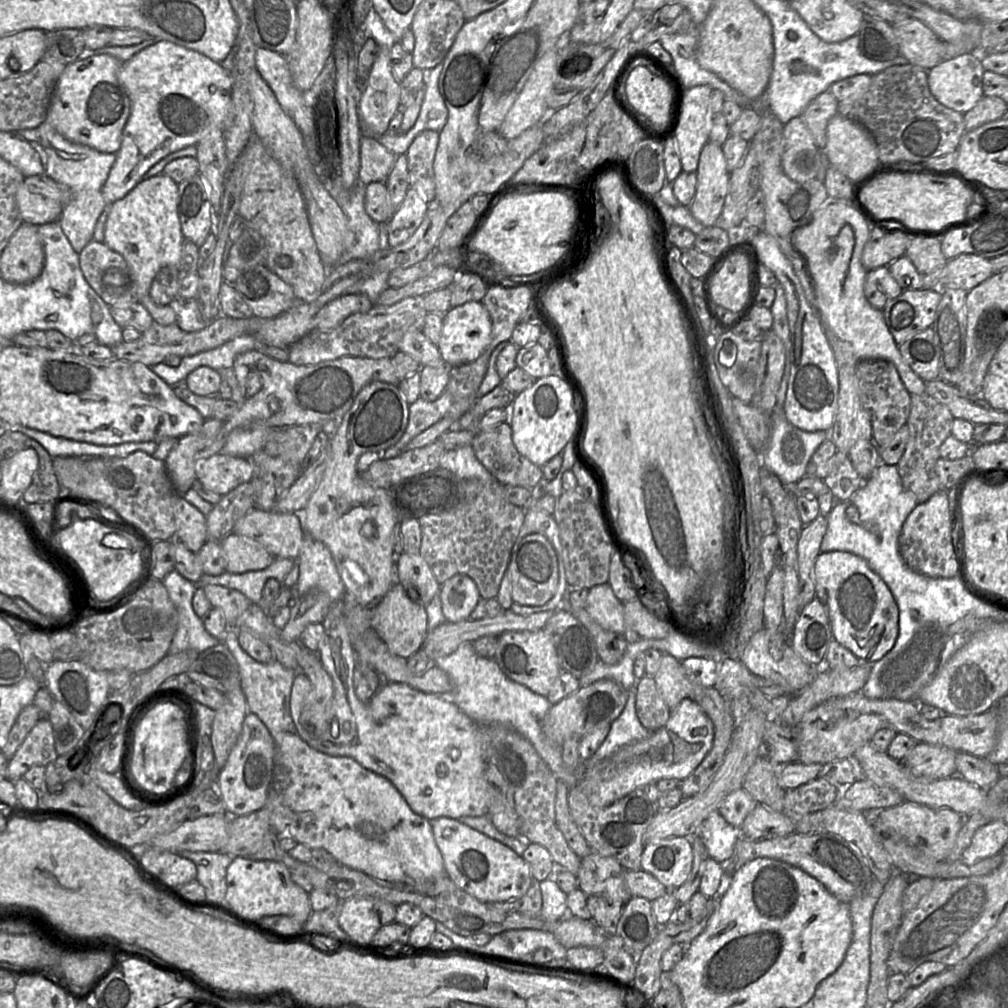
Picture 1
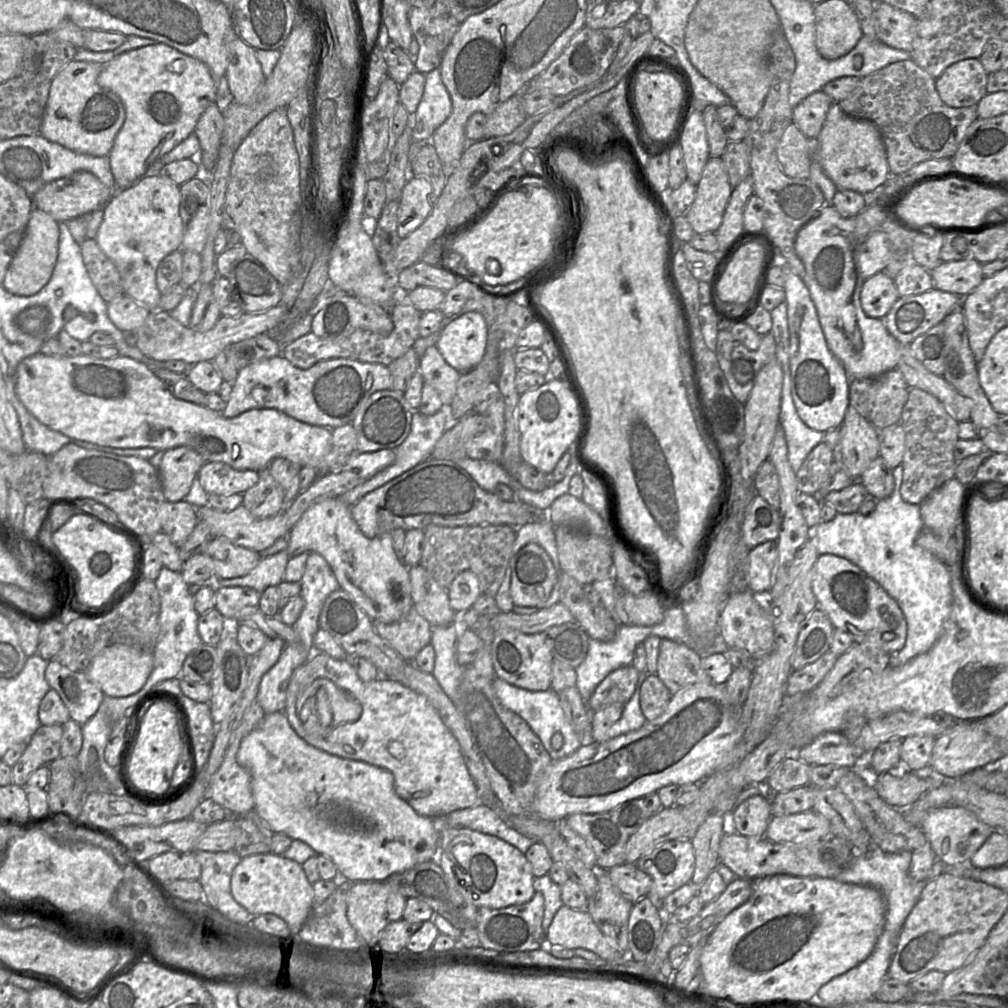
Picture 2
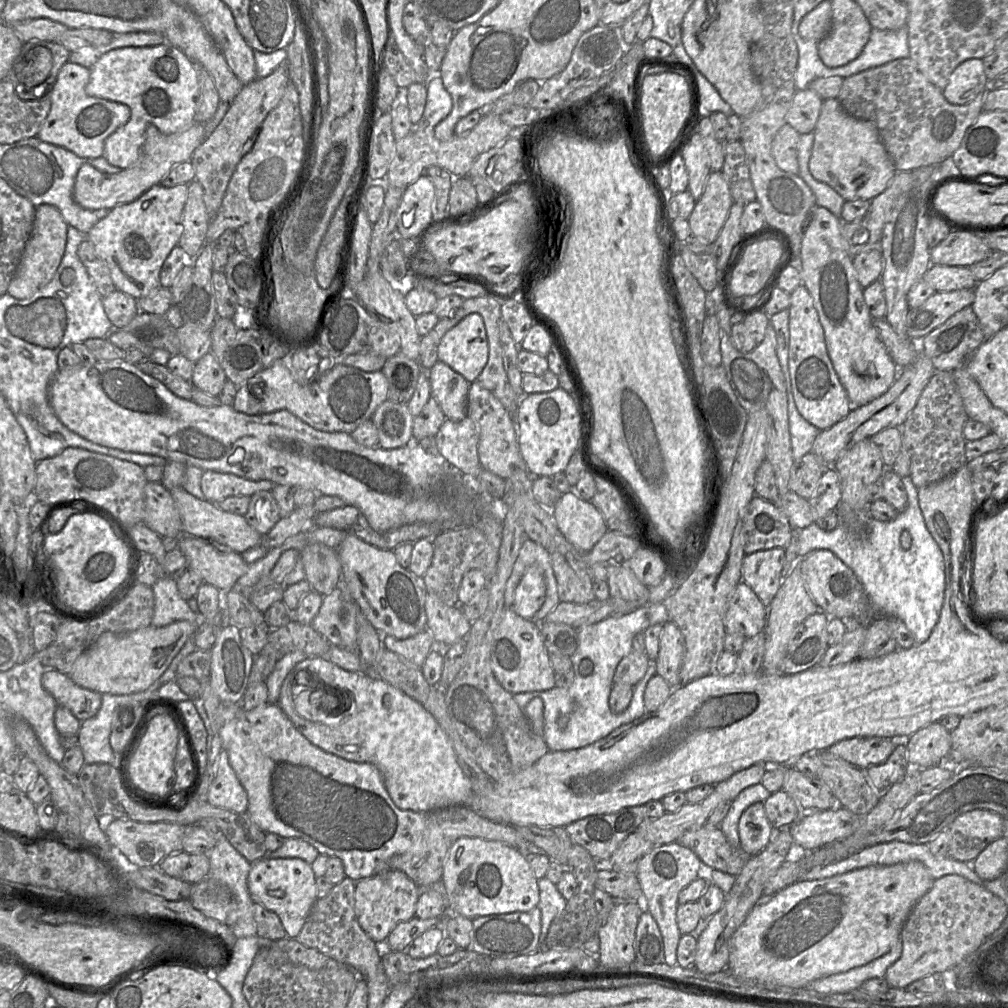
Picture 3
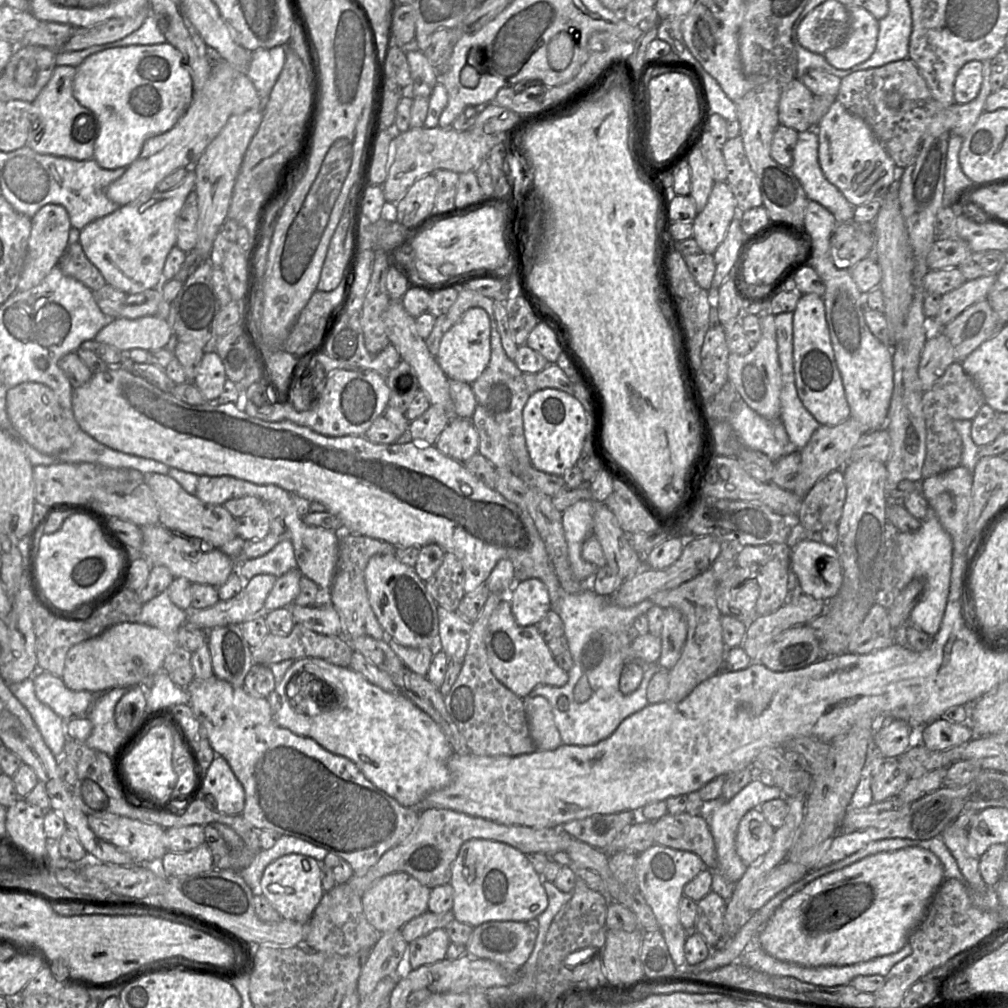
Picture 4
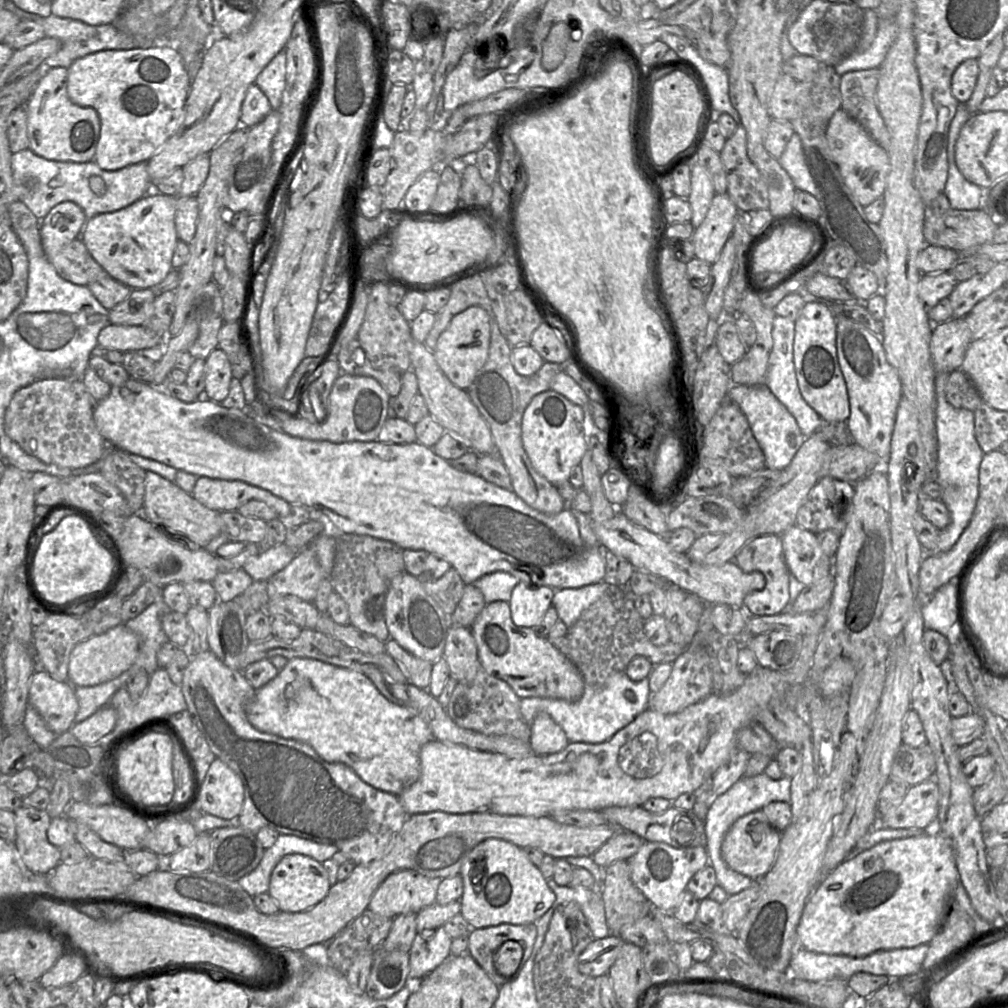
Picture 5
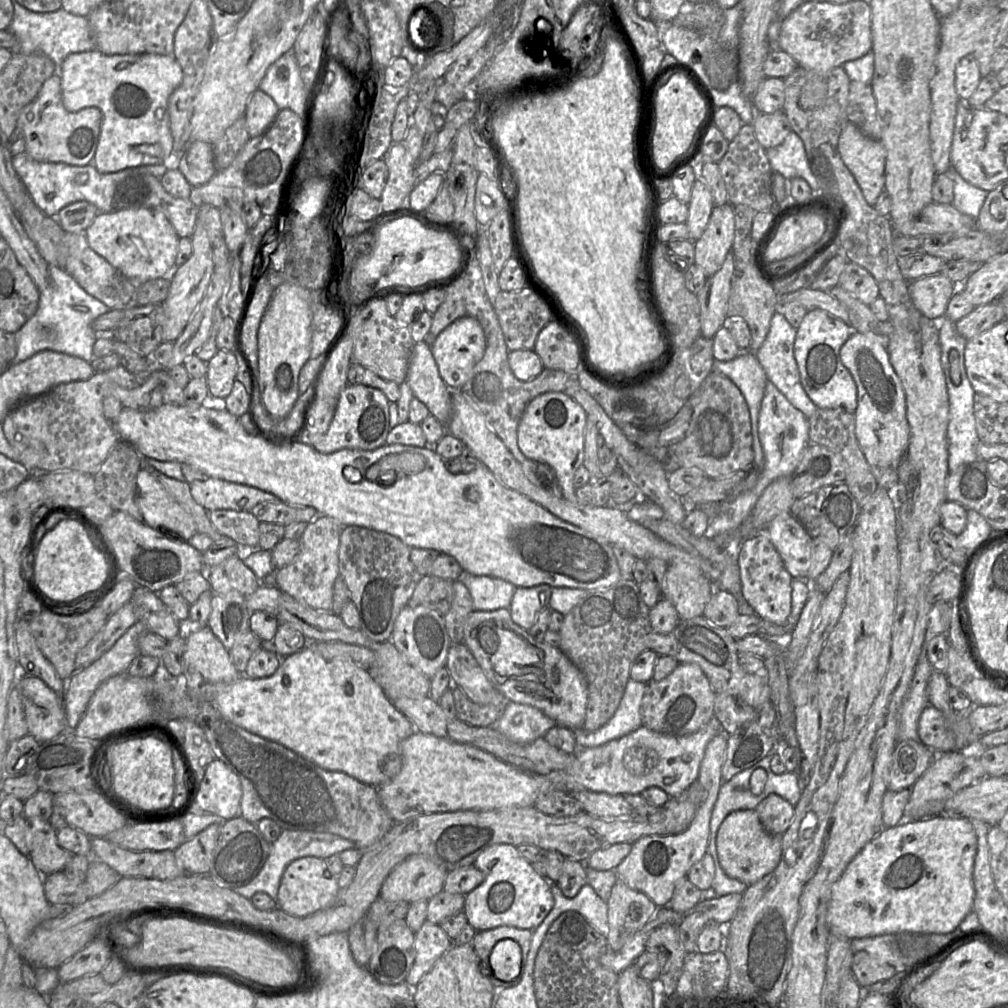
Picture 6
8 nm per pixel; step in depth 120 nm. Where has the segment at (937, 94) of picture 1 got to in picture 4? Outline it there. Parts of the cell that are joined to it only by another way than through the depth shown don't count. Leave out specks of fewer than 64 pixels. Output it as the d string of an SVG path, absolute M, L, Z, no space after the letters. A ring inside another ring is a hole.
M971 60L957 73L954 81L954 100L957 104L966 104L975 99L983 81L983 62Z

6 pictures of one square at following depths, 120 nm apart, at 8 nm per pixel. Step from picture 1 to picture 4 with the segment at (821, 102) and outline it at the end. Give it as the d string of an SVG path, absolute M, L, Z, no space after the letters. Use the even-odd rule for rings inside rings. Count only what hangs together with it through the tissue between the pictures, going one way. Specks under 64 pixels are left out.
M800 79L792 80L783 91L778 104L780 125L797 132L813 129L811 126L813 99L814 95Z

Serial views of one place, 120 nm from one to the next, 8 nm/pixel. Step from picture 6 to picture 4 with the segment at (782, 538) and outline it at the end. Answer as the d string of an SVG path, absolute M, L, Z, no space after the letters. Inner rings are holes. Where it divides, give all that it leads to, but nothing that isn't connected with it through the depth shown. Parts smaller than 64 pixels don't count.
M804 539L791 548L791 570L799 581L801 591L816 599L829 600L834 597L843 580L841 562L836 549L821 541Z

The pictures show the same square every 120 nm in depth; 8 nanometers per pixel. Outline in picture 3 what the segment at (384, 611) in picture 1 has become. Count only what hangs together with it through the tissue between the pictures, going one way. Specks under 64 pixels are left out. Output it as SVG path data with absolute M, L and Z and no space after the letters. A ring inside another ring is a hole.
M428 629L406 638L398 639L391 635L382 637L383 647L402 656L409 664L421 668L432 650L434 638Z

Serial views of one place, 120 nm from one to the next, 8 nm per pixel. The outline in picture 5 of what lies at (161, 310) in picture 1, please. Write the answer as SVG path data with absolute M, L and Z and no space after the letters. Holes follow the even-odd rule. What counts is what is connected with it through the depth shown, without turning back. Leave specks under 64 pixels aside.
M209 153L198 155L182 167L183 182L177 196L146 193L123 209L97 214L87 219L79 239L93 259L113 279L132 290L151 289L173 269L171 262L178 241L175 228L177 200L197 194L207 178L209 166Z

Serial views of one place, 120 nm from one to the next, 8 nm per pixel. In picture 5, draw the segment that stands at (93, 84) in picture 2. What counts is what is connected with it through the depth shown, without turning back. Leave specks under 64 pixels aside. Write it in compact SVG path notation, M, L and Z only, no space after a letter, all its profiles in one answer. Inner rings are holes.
M43 67L43 77L26 103L29 149L51 161L84 163L94 159L100 119L90 107L74 104L67 94L68 68Z

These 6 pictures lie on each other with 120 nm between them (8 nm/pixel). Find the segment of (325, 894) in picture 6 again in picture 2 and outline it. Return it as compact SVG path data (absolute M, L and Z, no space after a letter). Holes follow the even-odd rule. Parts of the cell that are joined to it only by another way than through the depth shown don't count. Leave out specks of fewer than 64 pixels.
M265 853L242 858L232 872L230 887L233 898L252 917L275 914L282 918L290 929L291 938L296 938L314 907L313 885L302 866L282 855Z

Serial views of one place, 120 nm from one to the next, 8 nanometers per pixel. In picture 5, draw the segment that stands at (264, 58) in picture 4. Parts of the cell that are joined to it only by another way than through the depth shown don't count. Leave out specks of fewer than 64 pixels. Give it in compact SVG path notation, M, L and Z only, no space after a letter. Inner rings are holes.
M281 50L259 73L255 84L268 98L272 110L281 104L282 94L286 85L286 54Z

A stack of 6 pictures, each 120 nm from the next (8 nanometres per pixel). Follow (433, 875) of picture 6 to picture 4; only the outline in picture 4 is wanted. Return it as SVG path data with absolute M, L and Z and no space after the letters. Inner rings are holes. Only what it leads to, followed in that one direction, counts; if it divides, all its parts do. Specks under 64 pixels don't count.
M393 872L376 880L361 896L363 912L369 924L381 934L400 930L411 919L427 911L431 888L422 885L407 872Z

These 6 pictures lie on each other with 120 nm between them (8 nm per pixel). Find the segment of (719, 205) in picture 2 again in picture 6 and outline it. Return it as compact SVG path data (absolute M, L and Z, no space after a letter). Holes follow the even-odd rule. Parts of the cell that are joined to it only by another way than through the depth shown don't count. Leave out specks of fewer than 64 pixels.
M730 203L714 206L708 225L701 237L694 241L695 262L706 277L713 276L723 265L728 253L732 250L735 231L734 211Z

